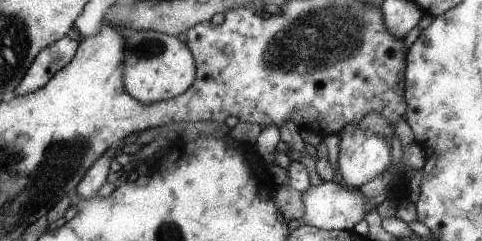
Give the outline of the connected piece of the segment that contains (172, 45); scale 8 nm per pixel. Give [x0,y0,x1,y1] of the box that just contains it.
[122,30,195,104]

